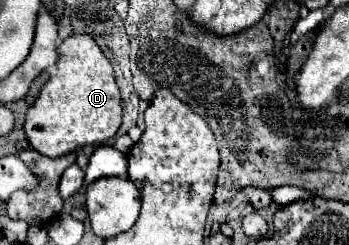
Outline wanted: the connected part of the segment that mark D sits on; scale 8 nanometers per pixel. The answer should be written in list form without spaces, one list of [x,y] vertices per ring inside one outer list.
[[[69,36],[57,48],[57,72],[41,88],[37,100],[25,114],[23,132],[33,150],[57,158],[79,150],[85,144],[103,144],[121,126],[119,88],[111,62],[91,36]]]

